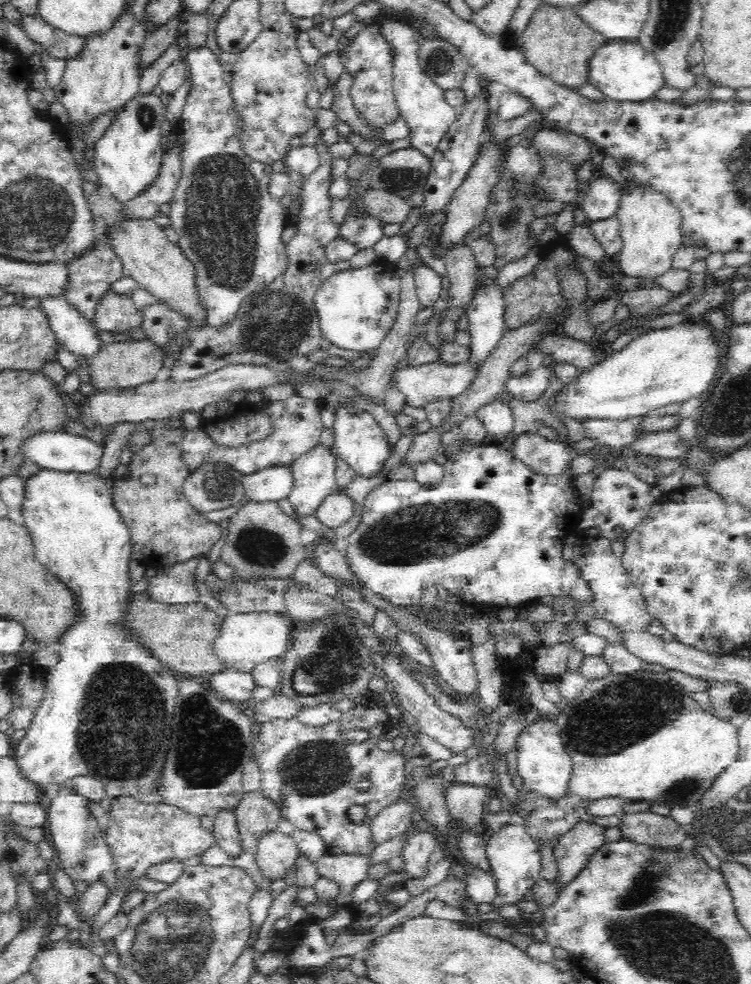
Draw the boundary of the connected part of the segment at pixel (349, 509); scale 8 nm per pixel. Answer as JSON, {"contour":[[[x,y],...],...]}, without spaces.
{"contour":[[[345,489],[332,492],[322,500],[317,519],[330,528],[338,528],[354,518],[356,502]]]}

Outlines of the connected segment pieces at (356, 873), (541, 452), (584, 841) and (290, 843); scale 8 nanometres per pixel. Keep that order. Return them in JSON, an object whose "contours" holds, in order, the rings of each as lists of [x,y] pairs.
{"contours":[[[[324,855],[317,861],[319,874],[336,883],[338,888],[336,901],[341,910],[345,910],[351,904],[352,890],[371,878],[374,864],[364,856]]],[[[528,431],[516,436],[512,450],[514,457],[532,472],[547,475],[562,472],[572,454],[571,450],[558,440],[547,440],[536,431]]],[[[581,821],[576,828],[562,836],[553,849],[556,873],[550,881],[552,890],[559,896],[590,863],[604,843],[604,828]]],[[[274,829],[260,837],[253,853],[263,876],[276,881],[284,880],[299,852],[292,834],[285,835]]]]}

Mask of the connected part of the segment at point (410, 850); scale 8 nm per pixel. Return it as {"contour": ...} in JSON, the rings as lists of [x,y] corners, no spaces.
{"contour":[[[420,832],[418,836],[411,838],[404,853],[406,862],[406,874],[414,881],[424,881],[429,874],[427,864],[428,856],[436,851],[440,843],[430,832]]]}

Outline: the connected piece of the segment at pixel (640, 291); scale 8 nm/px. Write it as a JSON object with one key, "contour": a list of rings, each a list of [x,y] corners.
{"contour":[[[660,286],[653,288],[638,288],[620,294],[619,302],[627,305],[632,316],[645,318],[652,310],[658,310],[672,300],[673,292]]]}

